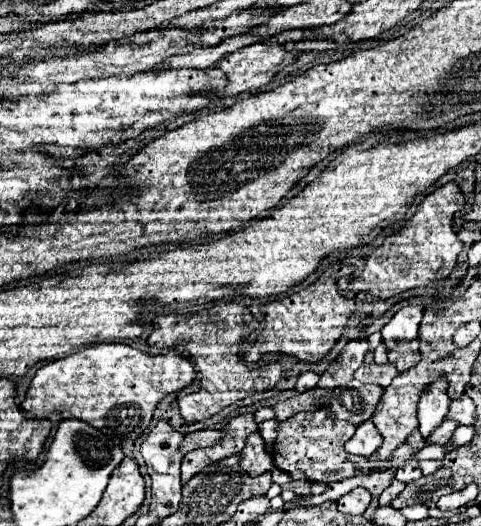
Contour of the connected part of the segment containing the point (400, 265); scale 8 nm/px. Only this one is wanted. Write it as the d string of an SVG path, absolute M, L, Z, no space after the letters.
M444 185L436 189L418 205L416 215L406 223L406 227L400 233L386 237L386 243L366 259L366 267L362 275L356 279L342 277L338 281L338 289L356 291L356 293L366 291L376 299L390 299L408 289L426 287L444 281L454 269L460 251L464 249L464 243L456 237L452 229L452 217L462 207L464 207L464 197L460 191L456 191L454 185Z

